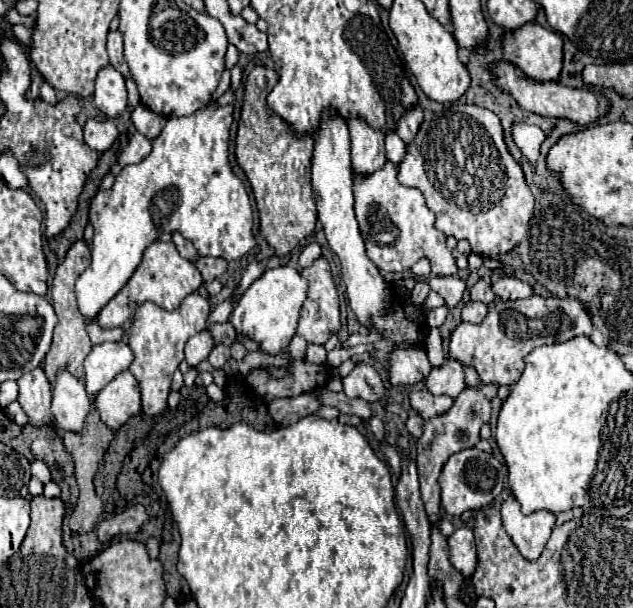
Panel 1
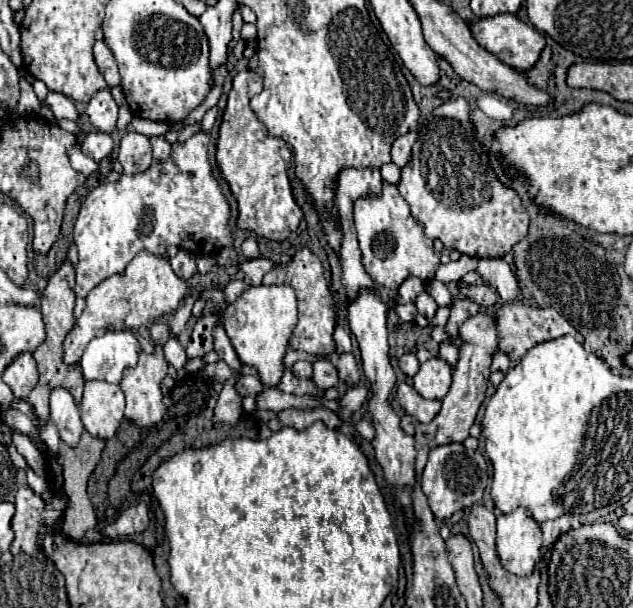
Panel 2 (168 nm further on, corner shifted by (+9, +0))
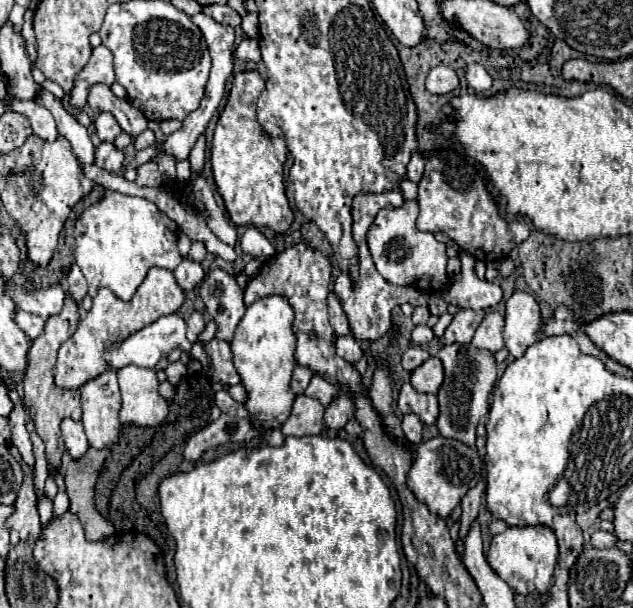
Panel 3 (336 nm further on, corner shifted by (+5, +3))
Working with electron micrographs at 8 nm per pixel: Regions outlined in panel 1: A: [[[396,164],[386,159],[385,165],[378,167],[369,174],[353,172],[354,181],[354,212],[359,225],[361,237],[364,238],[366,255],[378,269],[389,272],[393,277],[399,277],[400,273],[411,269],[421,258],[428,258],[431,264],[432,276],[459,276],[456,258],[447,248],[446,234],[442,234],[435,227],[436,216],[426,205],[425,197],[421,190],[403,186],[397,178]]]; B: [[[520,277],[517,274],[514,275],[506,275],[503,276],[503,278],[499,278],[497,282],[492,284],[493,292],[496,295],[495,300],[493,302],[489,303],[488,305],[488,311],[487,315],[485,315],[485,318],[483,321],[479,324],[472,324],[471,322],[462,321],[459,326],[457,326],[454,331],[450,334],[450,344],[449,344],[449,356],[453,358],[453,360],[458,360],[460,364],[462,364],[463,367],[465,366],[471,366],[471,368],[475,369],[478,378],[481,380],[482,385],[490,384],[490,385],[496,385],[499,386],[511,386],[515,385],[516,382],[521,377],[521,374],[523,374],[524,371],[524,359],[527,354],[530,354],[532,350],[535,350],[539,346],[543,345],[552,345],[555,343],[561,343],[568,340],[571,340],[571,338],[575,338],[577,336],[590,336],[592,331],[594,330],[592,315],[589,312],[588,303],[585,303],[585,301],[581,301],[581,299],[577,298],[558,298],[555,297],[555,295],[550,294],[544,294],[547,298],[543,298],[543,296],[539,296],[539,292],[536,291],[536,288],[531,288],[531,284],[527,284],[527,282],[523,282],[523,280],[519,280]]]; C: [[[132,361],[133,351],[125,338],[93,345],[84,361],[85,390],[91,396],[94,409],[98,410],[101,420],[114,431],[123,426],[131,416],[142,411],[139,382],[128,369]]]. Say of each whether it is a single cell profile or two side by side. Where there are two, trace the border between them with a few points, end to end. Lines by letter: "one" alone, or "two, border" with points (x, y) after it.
A: one
B: two, border (536, 291), (528, 297), (519, 299), (496, 297)
C: two, border (128, 369), (122, 369), (117, 373), (92, 398)

